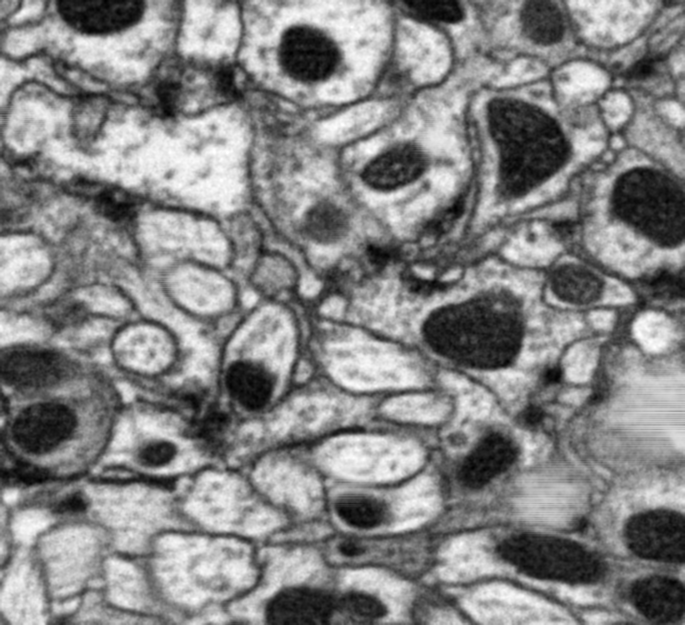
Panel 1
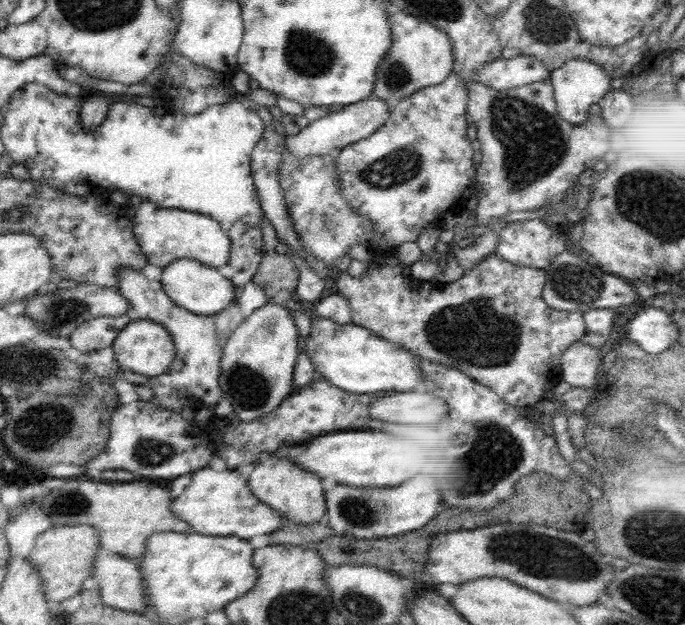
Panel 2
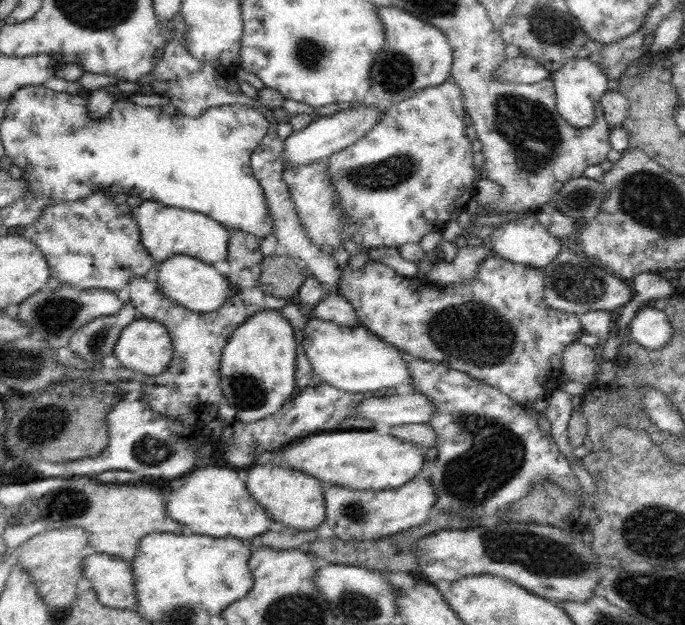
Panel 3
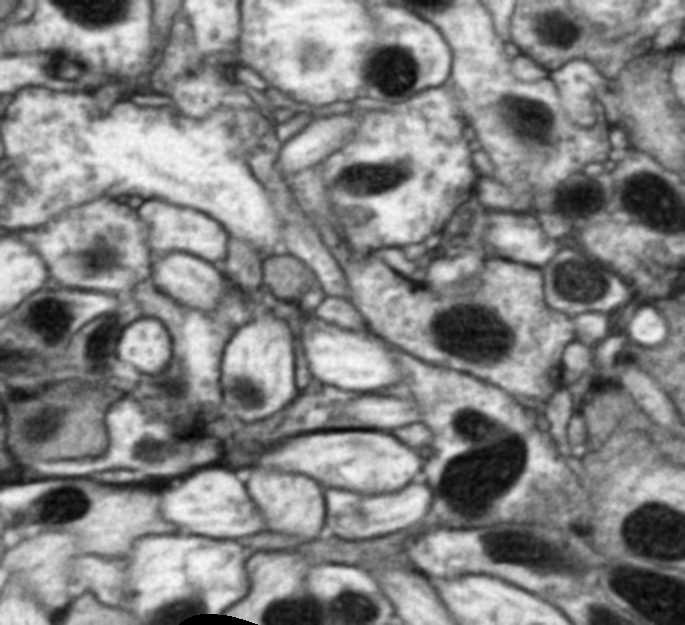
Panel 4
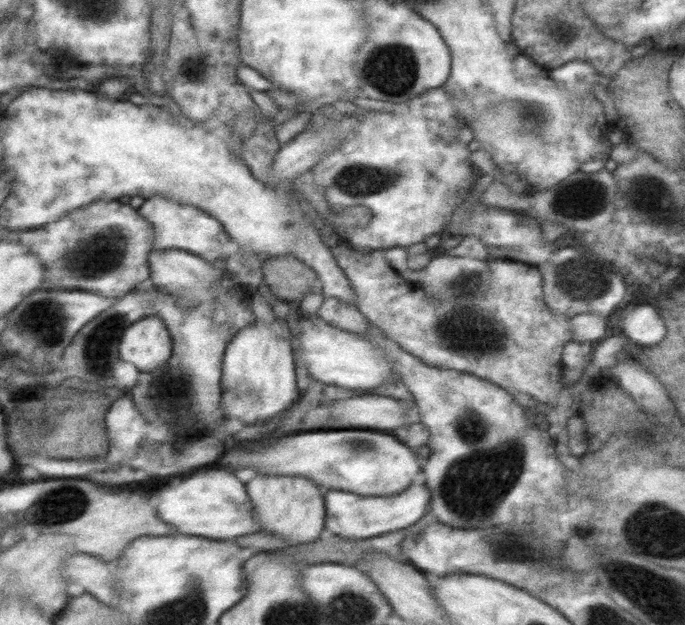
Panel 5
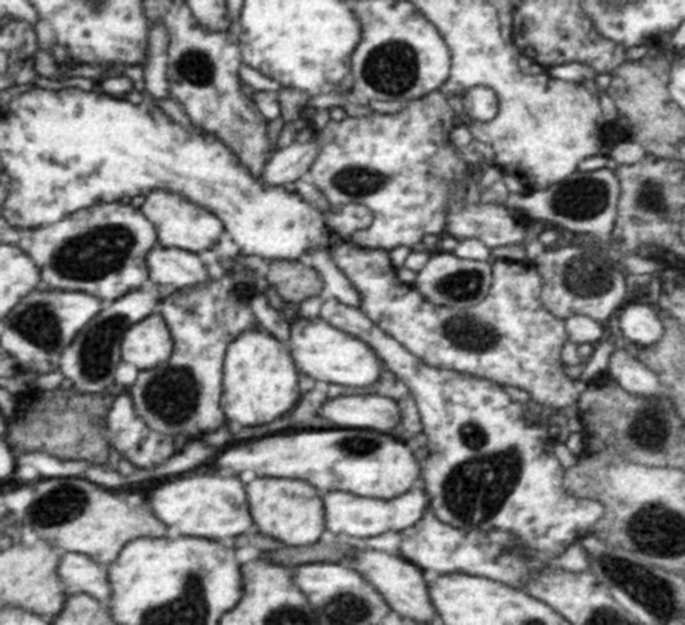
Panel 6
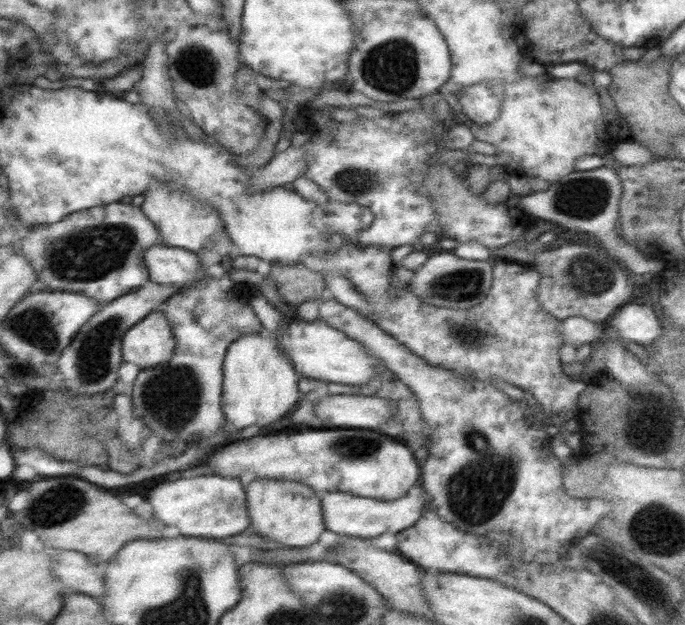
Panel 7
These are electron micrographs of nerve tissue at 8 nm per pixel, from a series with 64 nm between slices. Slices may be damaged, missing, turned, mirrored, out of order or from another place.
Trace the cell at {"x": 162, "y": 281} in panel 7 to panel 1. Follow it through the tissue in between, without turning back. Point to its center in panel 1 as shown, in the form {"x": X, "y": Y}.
{"x": 199, "y": 291}

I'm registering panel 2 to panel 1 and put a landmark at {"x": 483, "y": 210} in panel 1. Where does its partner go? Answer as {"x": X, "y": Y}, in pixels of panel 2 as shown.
{"x": 483, "y": 210}

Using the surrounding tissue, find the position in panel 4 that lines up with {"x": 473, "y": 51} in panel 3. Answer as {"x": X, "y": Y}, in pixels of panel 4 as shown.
{"x": 473, "y": 51}

